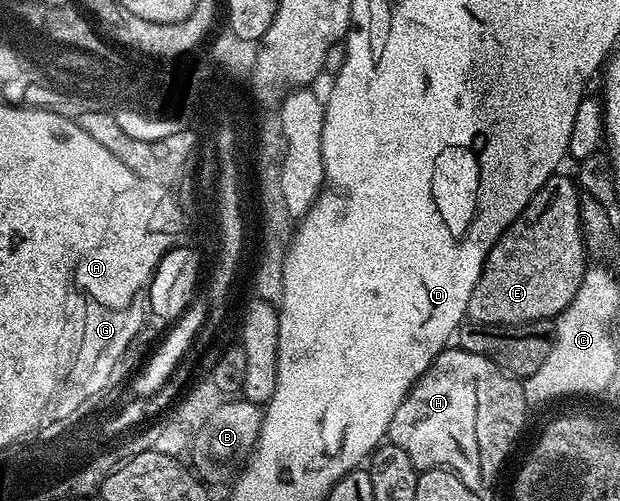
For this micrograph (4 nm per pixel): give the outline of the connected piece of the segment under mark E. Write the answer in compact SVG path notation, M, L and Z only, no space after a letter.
M557 173L545 181L542 189L534 193L526 209L522 209L522 213L504 230L502 237L498 237L498 241L490 249L478 277L478 285L474 285L474 293L470 293L467 318L471 322L532 325L535 324L535 319L555 320L556 316L566 309L578 293L586 268L586 238L581 226L581 202L582 195L575 178L567 179L564 173Z

